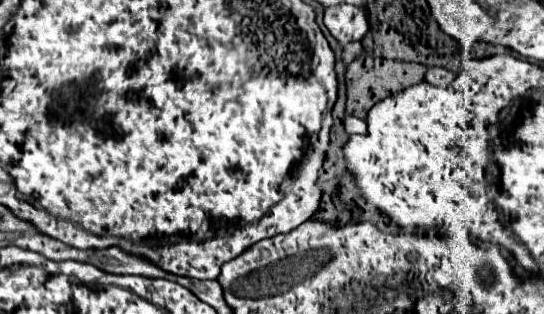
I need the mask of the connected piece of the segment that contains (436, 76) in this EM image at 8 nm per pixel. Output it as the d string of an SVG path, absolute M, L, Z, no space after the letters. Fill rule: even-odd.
M429 67L425 74L424 80L435 87L447 87L451 81L455 79L455 75L447 69L439 69L439 67Z

